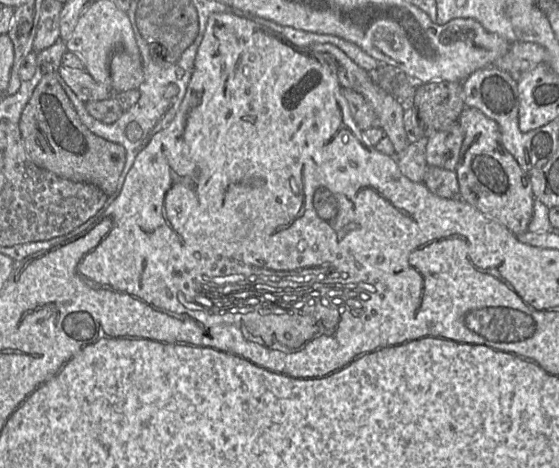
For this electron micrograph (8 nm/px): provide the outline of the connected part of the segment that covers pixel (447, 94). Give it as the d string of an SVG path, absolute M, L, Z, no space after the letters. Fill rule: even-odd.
M432 81L416 84L413 108L424 139L447 129L457 123L465 109L462 82Z

